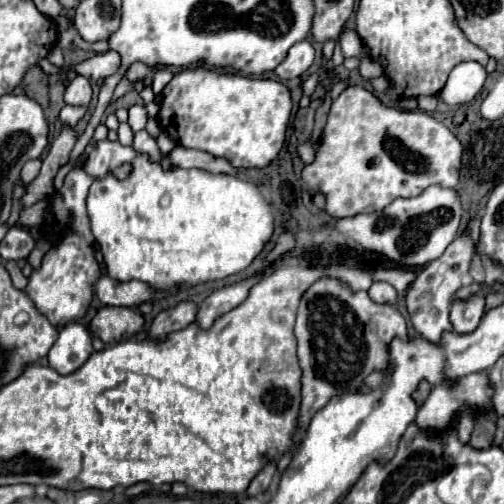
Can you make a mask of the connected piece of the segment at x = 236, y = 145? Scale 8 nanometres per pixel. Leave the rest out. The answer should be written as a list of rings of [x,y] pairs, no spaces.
[[[195,68],[177,74],[163,90],[159,124],[179,146],[221,156],[235,168],[265,168],[285,144],[289,116],[291,94],[281,82]]]

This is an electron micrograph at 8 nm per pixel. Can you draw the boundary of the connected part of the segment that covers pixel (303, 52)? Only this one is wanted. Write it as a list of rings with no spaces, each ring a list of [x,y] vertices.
[[[303,40],[299,44],[295,44],[287,58],[275,68],[275,74],[281,78],[281,80],[291,80],[291,78],[297,78],[301,76],[315,60],[315,50],[311,46],[309,40]]]

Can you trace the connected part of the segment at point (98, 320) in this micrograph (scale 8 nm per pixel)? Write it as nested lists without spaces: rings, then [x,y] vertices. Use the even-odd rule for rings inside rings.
[[[103,306],[91,320],[91,332],[105,344],[115,344],[131,338],[143,326],[143,316],[133,308]]]

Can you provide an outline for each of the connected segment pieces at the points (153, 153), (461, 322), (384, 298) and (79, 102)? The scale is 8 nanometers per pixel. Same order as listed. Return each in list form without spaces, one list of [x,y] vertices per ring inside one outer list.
[[[141,130],[141,132],[137,132],[137,134],[135,134],[133,148],[135,148],[137,152],[149,154],[149,158],[151,158],[151,160],[155,160],[155,162],[159,162],[159,160],[161,160],[161,156],[163,156],[163,154],[159,152],[159,148],[157,148],[157,140],[155,140],[147,130]]]
[[[475,294],[467,300],[453,298],[451,302],[451,324],[455,332],[473,332],[485,312],[485,298]]]
[[[373,282],[371,288],[369,288],[369,296],[371,296],[371,300],[381,302],[381,304],[383,304],[383,302],[395,304],[395,300],[397,300],[395,288],[393,288],[391,284],[387,284],[387,282]]]
[[[77,76],[65,90],[65,104],[71,106],[89,106],[91,102],[91,84],[87,78]]]

